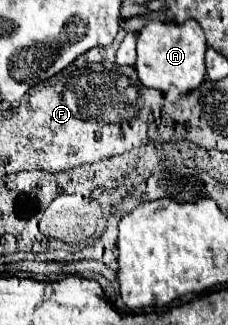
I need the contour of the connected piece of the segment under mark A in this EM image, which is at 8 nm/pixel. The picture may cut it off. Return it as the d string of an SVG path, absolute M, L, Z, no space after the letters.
M150 21L138 33L136 53L138 57L136 57L134 69L138 73L138 79L146 87L158 89L162 93L174 87L180 93L188 93L190 89L196 89L204 81L206 39L204 39L204 31L196 21L186 21L186 23Z

